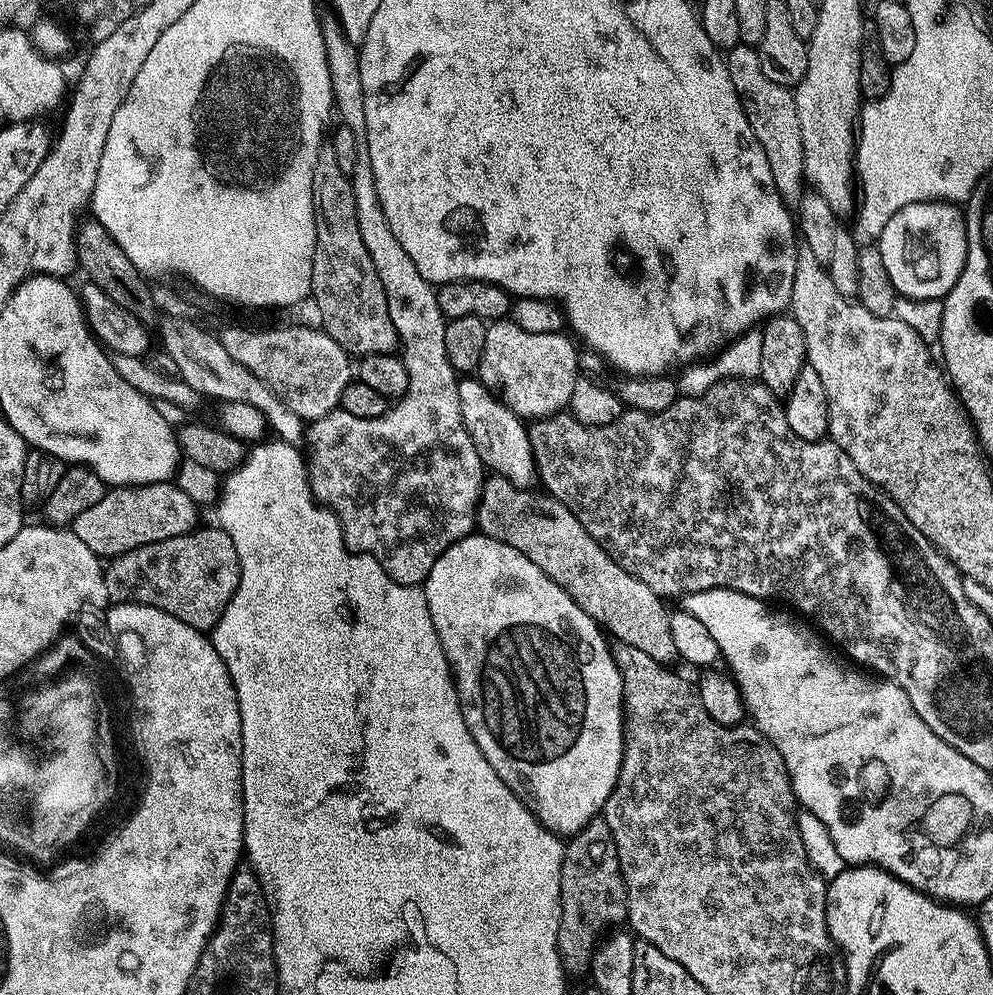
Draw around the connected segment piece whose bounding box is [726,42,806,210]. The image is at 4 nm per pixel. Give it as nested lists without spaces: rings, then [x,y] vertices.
[[[741,42],[735,48],[727,49],[726,59],[730,70],[730,82],[734,82],[734,90],[742,102],[742,110],[750,122],[750,128],[754,130],[754,138],[758,138],[758,142],[762,142],[762,150],[766,150],[766,162],[770,162],[770,174],[774,174],[778,194],[789,209],[799,209],[800,200],[806,191],[806,179],[802,154],[802,130],[798,126],[798,106],[793,89],[774,82],[774,78],[770,78],[766,70],[762,70],[760,53],[753,45]]]

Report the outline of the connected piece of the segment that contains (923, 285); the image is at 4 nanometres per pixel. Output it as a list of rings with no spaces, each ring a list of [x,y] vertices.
[[[927,200],[914,202],[910,206],[902,206],[878,237],[878,247],[882,254],[882,262],[890,274],[890,282],[894,282],[894,290],[909,300],[943,300],[948,291],[958,282],[962,274],[962,266],[966,262],[968,239],[964,229],[964,213],[955,203],[943,200]]]

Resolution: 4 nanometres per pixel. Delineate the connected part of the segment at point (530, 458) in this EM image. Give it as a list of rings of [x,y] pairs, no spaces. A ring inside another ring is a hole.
[[[464,378],[458,383],[458,406],[462,406],[462,422],[482,458],[485,469],[489,473],[506,478],[519,488],[532,488],[537,483],[536,459],[532,453],[532,443],[528,437],[525,421],[516,415],[513,408],[509,408],[493,389],[489,388],[479,378]]]

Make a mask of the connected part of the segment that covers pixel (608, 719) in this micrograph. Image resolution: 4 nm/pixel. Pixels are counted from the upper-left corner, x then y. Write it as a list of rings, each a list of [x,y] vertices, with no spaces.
[[[473,534],[454,542],[454,546],[447,548],[438,558],[438,562],[430,566],[430,574],[424,579],[422,587],[426,594],[426,606],[430,606],[434,630],[438,630],[438,642],[442,642],[448,667],[452,669],[464,721],[470,734],[474,734],[474,742],[478,742],[478,750],[486,754],[486,762],[494,766],[494,774],[498,774],[498,778],[502,778],[502,782],[506,782],[510,790],[514,790],[519,800],[550,831],[561,838],[575,836],[603,813],[606,798],[610,798],[618,782],[624,757],[624,677],[612,656],[605,629],[594,618],[590,618],[590,614],[586,614],[586,610],[582,610],[582,606],[578,606],[578,602],[574,602],[574,598],[570,598],[570,594],[566,594],[566,590],[562,590],[558,582],[538,570],[538,566],[534,566],[534,562],[530,562],[526,554],[514,550],[514,546],[506,546],[506,542],[492,536]]]

